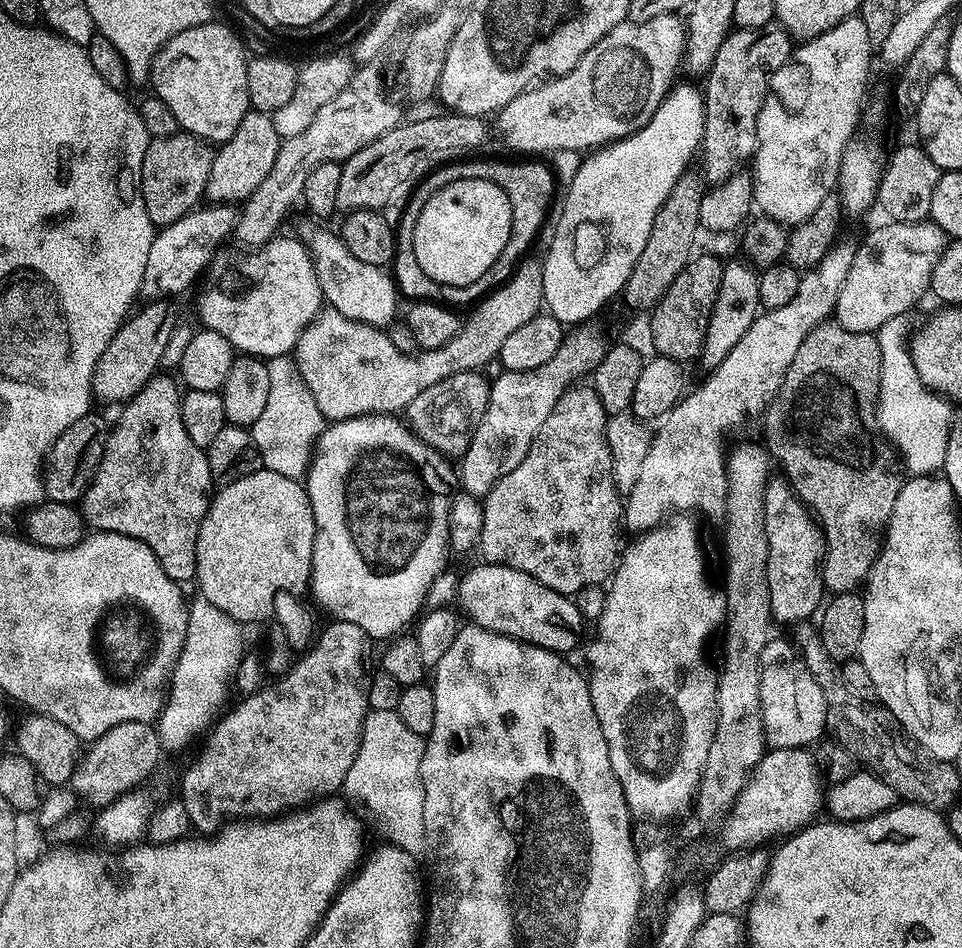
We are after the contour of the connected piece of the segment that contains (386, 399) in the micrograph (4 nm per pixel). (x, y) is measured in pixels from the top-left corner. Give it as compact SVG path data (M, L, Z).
M525 259L516 265L515 272L507 282L499 288L493 288L487 296L475 305L473 312L461 323L459 330L440 348L421 350L416 356L407 356L399 352L390 342L387 331L363 324L357 320L346 318L338 314L333 308L325 307L320 315L306 326L306 330L298 338L294 349L296 368L304 379L307 395L314 398L318 410L322 410L325 421L335 422L349 420L355 416L375 416L377 414L400 414L422 390L433 386L434 382L452 374L463 371L476 372L482 370L488 361L499 357L502 342L506 337L514 334L518 326L530 322L541 311L544 303L544 269L539 259Z

